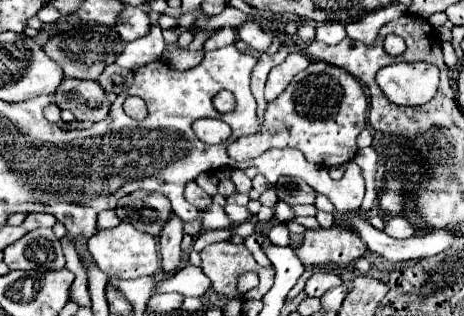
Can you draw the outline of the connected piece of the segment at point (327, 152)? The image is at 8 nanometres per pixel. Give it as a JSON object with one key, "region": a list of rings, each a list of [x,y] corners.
{"region":[[[316,61],[298,73],[290,85],[268,103],[262,131],[236,139],[228,145],[228,155],[236,161],[248,161],[270,147],[294,147],[304,153],[308,163],[326,167],[342,165],[356,155],[356,137],[364,127],[362,83],[340,67]]]}

